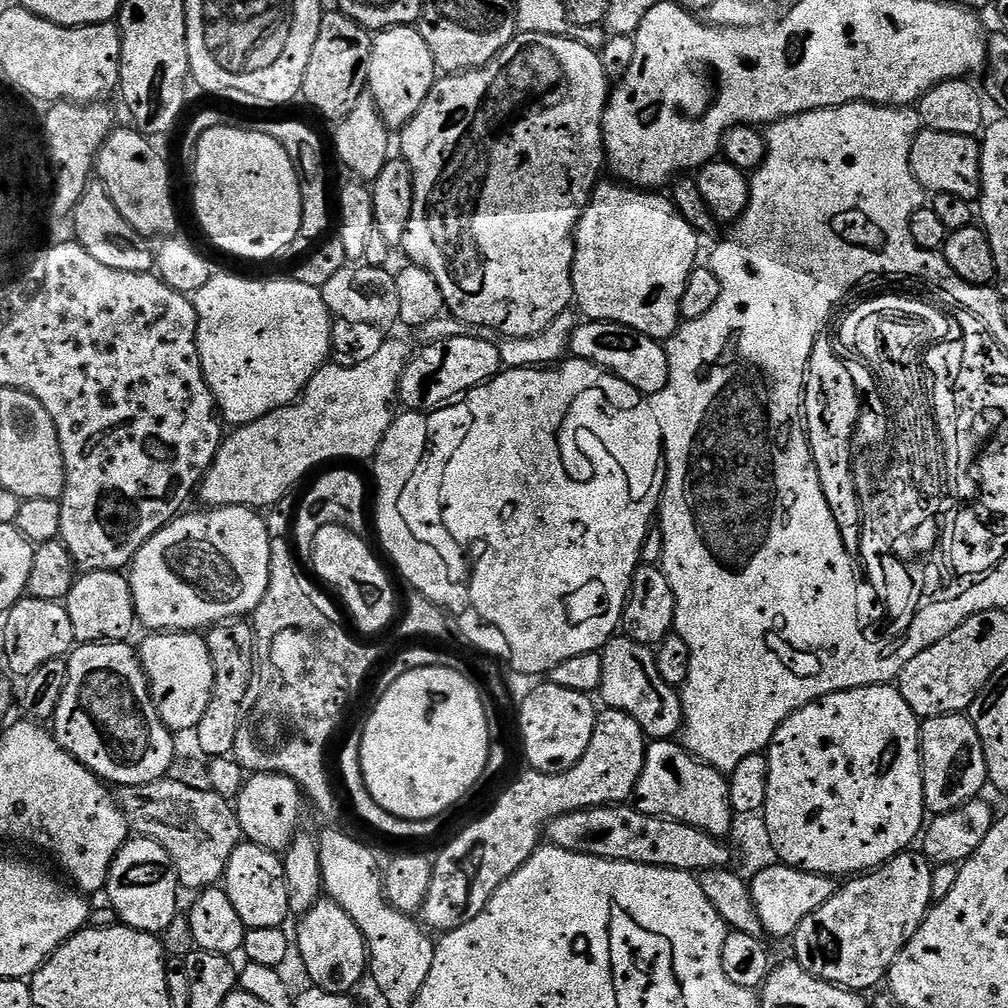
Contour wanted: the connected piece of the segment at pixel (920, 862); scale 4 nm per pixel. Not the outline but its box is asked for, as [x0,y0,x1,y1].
[794,850,934,993]

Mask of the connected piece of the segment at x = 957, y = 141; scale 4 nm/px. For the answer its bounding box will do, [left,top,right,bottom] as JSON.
[910,128,982,202]

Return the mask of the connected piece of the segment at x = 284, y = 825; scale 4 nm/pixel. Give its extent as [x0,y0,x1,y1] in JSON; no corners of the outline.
[234,772,302,853]

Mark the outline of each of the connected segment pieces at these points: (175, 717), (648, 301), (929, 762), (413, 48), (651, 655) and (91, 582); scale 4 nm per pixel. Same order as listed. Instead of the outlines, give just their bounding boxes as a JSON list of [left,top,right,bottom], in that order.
[[138,631,214,734],[572,182,701,342],[920,714,989,813],[367,27,438,130],[598,634,684,740],[66,571,138,644]]

